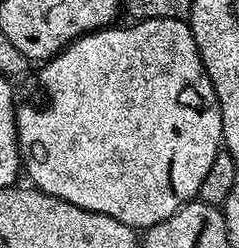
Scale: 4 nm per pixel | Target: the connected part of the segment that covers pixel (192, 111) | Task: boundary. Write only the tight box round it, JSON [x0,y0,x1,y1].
[16,17,223,231]

